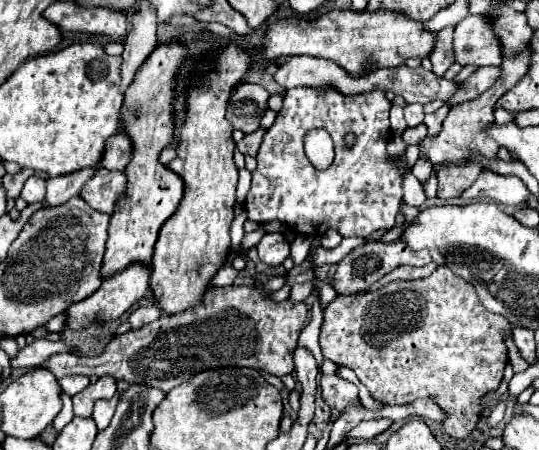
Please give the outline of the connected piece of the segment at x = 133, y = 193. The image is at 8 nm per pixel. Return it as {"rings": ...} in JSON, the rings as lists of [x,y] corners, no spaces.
{"rings":[[[171,41],[171,43],[157,45],[155,51],[135,71],[135,79],[129,85],[129,89],[125,91],[127,107],[123,107],[123,123],[127,123],[125,133],[129,133],[131,139],[135,141],[135,157],[125,169],[127,195],[117,203],[117,209],[115,209],[111,223],[109,223],[107,251],[105,251],[105,259],[103,259],[103,277],[109,277],[109,275],[121,271],[131,261],[149,263],[161,225],[171,217],[171,213],[179,207],[179,203],[183,199],[183,179],[175,171],[167,171],[167,167],[159,161],[159,155],[173,141],[173,133],[175,133],[175,85],[177,85],[177,75],[179,75],[181,65],[183,65],[187,55],[189,55],[189,45],[183,41]]]}

